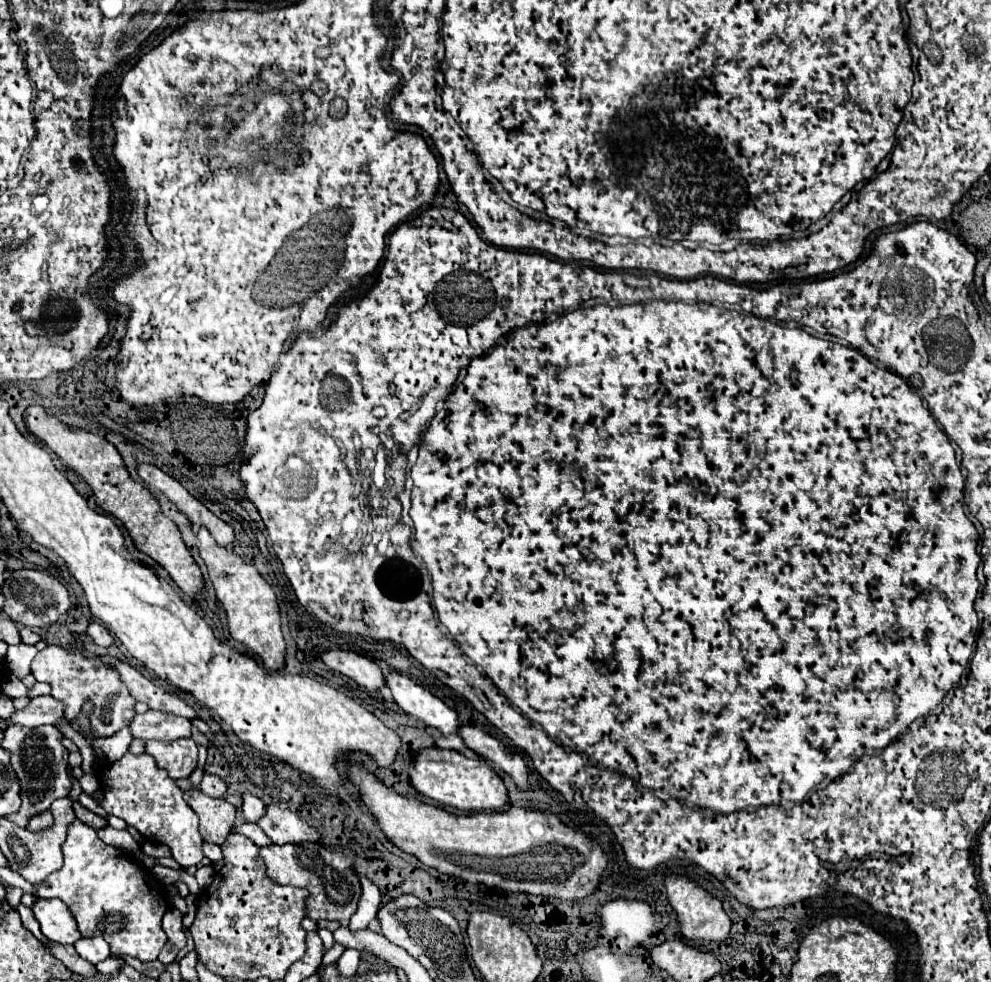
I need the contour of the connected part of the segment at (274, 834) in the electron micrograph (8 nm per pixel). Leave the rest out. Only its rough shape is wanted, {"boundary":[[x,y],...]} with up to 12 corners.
{"boundary":[[270,805],[258,825],[276,845],[322,843],[298,813]]}

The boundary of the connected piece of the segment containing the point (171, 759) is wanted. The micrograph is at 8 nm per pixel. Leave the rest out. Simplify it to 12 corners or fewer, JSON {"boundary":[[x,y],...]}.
{"boundary":[[192,739],[148,741],[146,753],[186,779],[198,765]]}

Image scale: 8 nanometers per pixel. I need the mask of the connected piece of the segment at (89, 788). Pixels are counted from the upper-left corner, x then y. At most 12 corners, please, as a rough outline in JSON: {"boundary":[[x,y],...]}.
{"boundary":[[95,773],[85,774],[78,779],[82,793],[92,795],[100,789]]}

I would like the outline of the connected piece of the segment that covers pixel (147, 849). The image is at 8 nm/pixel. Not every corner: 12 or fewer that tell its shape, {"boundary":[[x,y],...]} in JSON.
{"boundary":[[142,845],[150,857],[172,857],[166,845]]}

